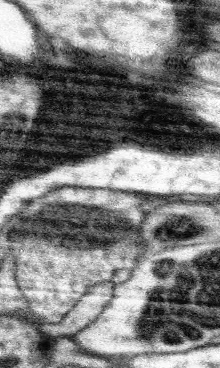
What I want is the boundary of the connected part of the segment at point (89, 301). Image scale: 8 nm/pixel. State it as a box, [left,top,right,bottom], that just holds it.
[40,280,114,340]

